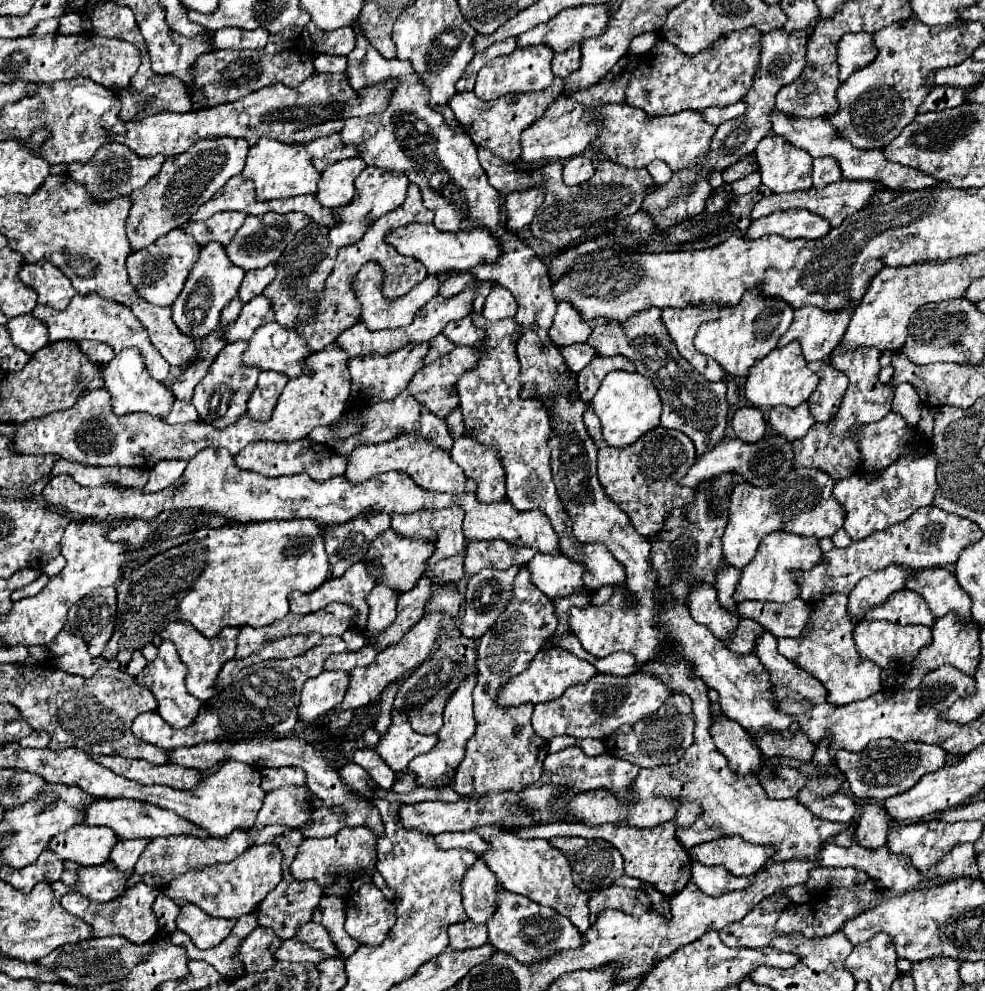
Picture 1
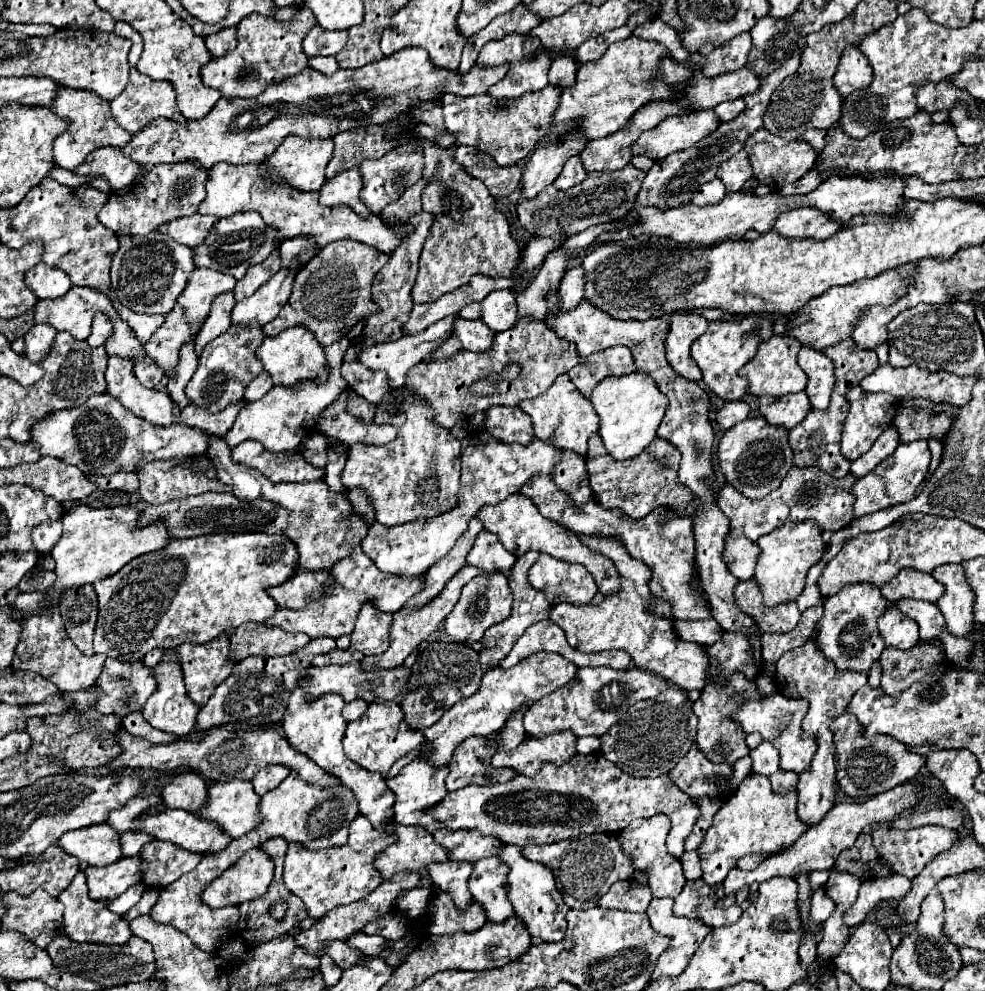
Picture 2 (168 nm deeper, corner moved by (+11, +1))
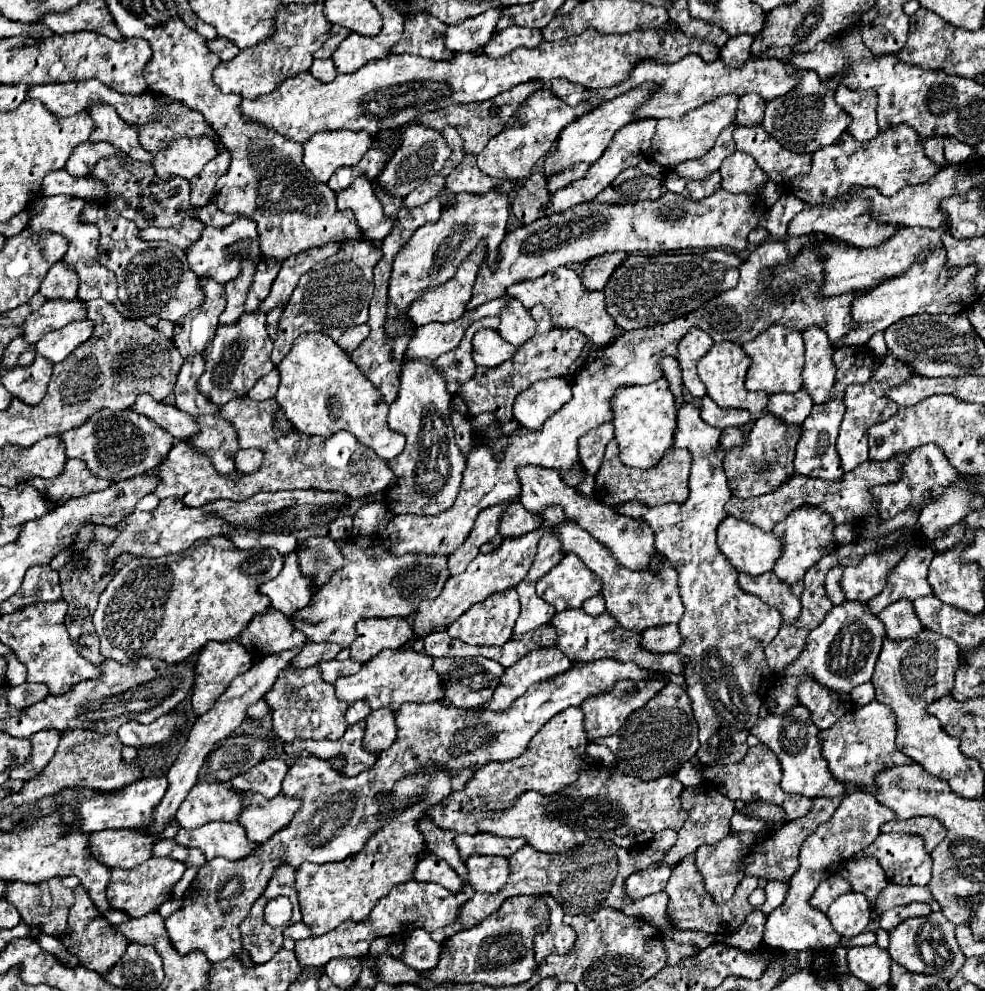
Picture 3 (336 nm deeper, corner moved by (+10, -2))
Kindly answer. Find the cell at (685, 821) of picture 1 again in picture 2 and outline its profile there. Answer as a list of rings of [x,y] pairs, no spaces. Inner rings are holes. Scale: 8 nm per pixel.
[[[600,752],[566,760],[564,764],[544,762],[536,776],[518,776],[506,784],[466,786],[458,792],[448,792],[444,800],[426,808],[434,820],[448,830],[478,832],[482,836],[496,836],[504,844],[528,846],[576,838],[578,834],[608,832],[614,834],[634,818],[648,818],[666,814],[672,822],[667,835],[668,852],[680,858],[684,854],[684,840],[692,832],[700,810],[698,804],[686,796],[668,774],[656,778],[634,778],[610,764]]]

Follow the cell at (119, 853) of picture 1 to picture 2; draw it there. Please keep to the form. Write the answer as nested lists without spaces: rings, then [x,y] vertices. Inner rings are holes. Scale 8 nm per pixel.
[[[124,832],[120,836],[120,846],[122,846],[122,854],[124,856],[136,856],[140,852],[140,848],[154,840],[154,836],[150,834],[144,834],[144,832]]]

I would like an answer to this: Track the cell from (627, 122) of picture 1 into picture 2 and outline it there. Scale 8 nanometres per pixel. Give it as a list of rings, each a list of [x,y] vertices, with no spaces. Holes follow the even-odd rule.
[[[698,110],[684,116],[668,116],[656,128],[646,130],[632,146],[632,154],[662,160],[672,152],[686,150],[718,128],[720,120],[712,110]]]

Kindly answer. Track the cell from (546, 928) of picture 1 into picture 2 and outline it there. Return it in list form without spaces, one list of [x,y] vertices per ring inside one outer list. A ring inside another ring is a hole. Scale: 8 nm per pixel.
[[[492,856],[478,860],[470,876],[470,892],[474,902],[482,906],[486,920],[494,924],[506,922],[516,914],[510,900],[506,900],[506,874],[496,872],[506,872],[506,864],[498,864],[498,860]]]

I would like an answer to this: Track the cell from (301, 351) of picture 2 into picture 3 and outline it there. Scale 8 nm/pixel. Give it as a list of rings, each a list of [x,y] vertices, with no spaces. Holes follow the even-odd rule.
[[[325,333],[299,335],[277,369],[281,373],[281,385],[275,399],[299,433],[331,437],[345,429],[383,459],[393,459],[403,451],[405,437],[387,425],[389,405],[351,357]]]

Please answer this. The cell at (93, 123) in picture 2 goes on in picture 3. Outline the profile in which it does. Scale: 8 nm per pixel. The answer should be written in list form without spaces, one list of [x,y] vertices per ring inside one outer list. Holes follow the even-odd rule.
[[[101,103],[91,107],[89,115],[95,119],[95,125],[97,125],[89,141],[95,141],[95,143],[107,141],[119,151],[123,151],[125,155],[129,155],[131,159],[153,161],[153,155],[145,151],[139,143],[139,131],[135,127],[129,127],[113,107],[105,107]]]

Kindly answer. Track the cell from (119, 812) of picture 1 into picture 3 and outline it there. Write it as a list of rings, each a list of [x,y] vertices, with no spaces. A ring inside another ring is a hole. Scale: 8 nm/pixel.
[[[207,823],[199,829],[179,829],[175,843],[183,847],[197,847],[205,853],[207,859],[225,857],[225,859],[245,859],[255,853],[257,843],[247,839],[245,827],[239,823]]]

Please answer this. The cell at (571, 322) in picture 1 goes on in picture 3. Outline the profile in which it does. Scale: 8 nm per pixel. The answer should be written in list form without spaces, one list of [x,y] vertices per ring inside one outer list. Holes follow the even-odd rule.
[[[607,253],[587,261],[583,269],[583,285],[591,291],[603,291],[613,271],[627,259],[627,253]]]

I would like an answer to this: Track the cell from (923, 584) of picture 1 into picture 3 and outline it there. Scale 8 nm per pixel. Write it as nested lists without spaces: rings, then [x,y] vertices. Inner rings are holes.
[[[933,545],[909,549],[905,553],[905,557],[897,563],[897,567],[893,567],[893,571],[887,575],[885,589],[867,603],[869,611],[873,615],[877,615],[887,605],[891,605],[899,599],[913,601],[917,597],[925,597],[925,595],[933,593],[927,583],[927,569],[929,569],[933,555],[935,555]]]

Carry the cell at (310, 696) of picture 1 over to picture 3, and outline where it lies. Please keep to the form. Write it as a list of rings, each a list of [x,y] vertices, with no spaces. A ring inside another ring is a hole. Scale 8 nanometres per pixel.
[[[385,649],[371,657],[359,673],[339,679],[335,683],[337,695],[353,703],[357,699],[363,699],[371,705],[371,709],[379,707],[401,707],[403,703],[431,703],[443,699],[443,677],[433,671],[433,659],[425,653],[417,653],[411,649]]]

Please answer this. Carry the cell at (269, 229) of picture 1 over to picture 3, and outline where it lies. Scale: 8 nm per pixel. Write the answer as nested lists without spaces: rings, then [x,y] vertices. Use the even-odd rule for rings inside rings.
[[[239,217],[235,223],[231,223],[229,227],[223,227],[223,229],[205,227],[201,237],[191,247],[187,247],[185,255],[187,255],[189,267],[199,277],[211,277],[225,285],[227,281],[235,279],[235,275],[239,275],[239,267],[241,267],[243,259],[253,259],[253,257],[261,255],[255,221],[247,219],[247,217]]]

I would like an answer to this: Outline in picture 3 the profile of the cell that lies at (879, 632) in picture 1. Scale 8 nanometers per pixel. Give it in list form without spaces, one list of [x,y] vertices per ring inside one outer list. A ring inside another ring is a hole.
[[[899,599],[899,603],[885,607],[877,617],[883,621],[889,639],[913,639],[923,629],[913,603],[907,599]]]

